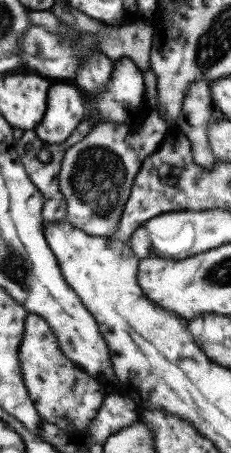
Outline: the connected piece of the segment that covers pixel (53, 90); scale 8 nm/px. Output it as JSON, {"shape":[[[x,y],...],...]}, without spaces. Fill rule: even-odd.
{"shape":[[[64,83],[52,85],[48,89],[46,113],[42,117],[42,123],[34,127],[34,133],[42,142],[64,143],[85,117],[84,97],[76,87]]]}

